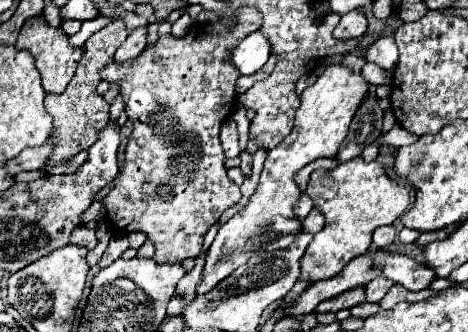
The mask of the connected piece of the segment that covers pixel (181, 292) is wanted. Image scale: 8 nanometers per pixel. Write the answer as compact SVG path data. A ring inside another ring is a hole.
M202 250L202 254L196 258L196 266L192 268L192 272L188 272L178 283L175 295L168 303L168 315L180 315L186 305L191 303L197 296L196 288L198 280L200 280L200 274L202 274L204 268L206 252L208 250Z

